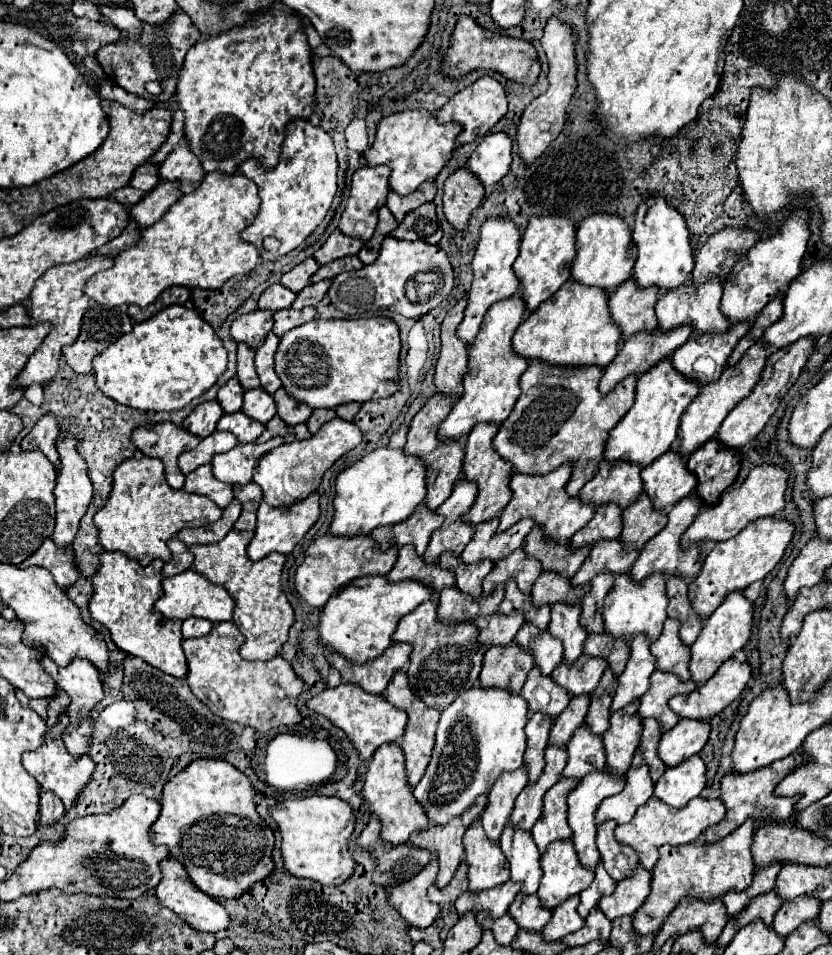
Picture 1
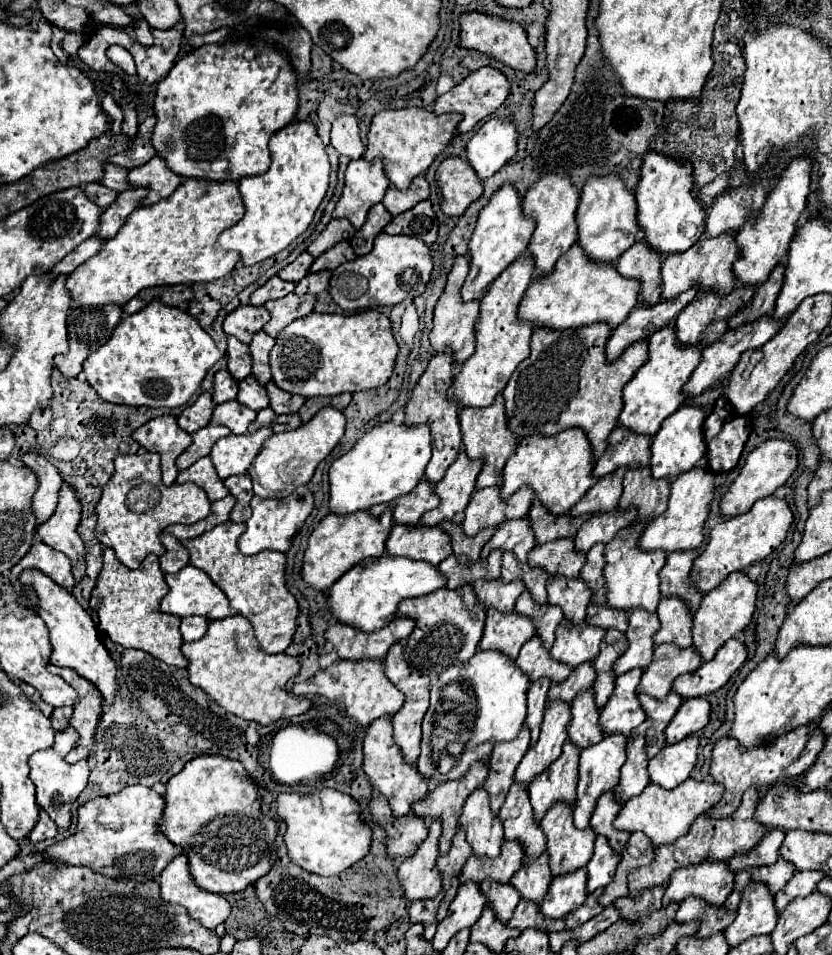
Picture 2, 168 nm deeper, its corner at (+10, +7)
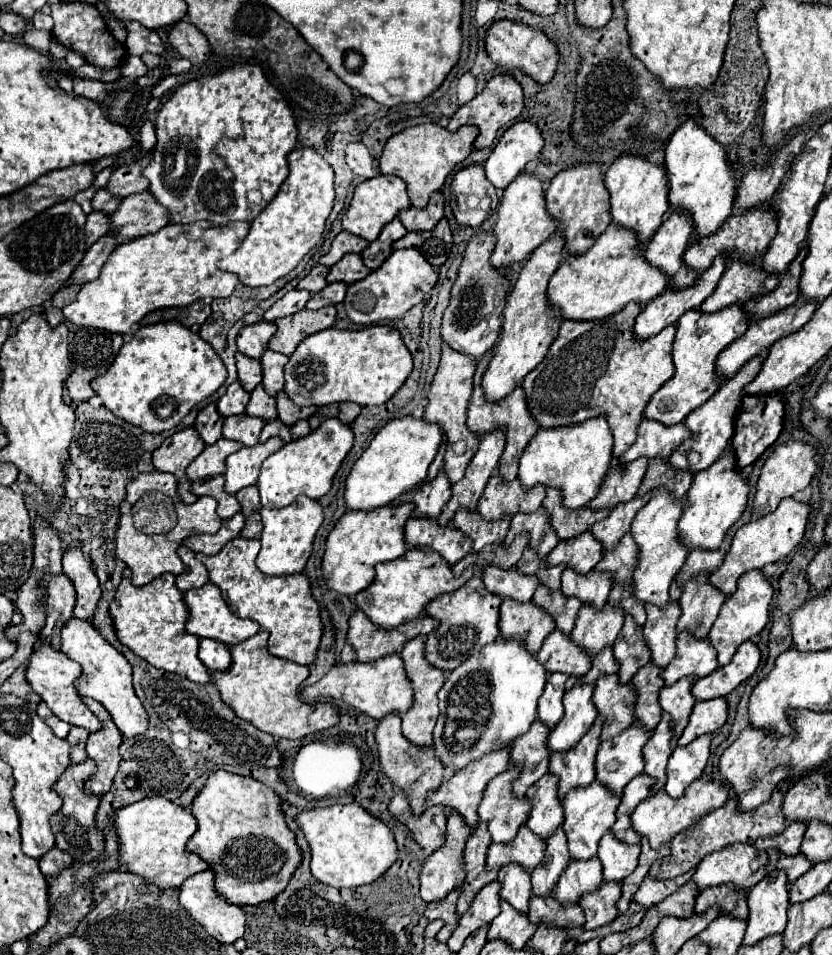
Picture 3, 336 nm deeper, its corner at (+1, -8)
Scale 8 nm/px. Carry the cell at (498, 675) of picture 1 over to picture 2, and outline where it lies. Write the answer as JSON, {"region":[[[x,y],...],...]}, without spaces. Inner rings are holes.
{"region":[[[488,609],[486,613],[488,617],[480,649],[496,649],[516,659],[522,645],[536,635],[534,621],[516,611],[502,613],[498,609]]]}

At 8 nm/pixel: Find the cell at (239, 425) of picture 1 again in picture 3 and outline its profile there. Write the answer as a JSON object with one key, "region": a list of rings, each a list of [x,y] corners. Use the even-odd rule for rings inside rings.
{"region":[[[247,414],[229,416],[229,418],[225,418],[225,424],[223,424],[223,438],[237,440],[243,446],[255,446],[259,442],[263,424],[265,424],[263,420],[251,418]]]}

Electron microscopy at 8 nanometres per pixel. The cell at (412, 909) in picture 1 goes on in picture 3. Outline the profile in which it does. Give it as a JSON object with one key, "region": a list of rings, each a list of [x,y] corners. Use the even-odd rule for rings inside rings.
{"region":[[[457,812],[447,818],[445,844],[435,850],[421,868],[421,898],[425,902],[439,902],[449,896],[451,890],[459,888],[465,880],[463,870],[463,848],[471,830],[465,826]]]}

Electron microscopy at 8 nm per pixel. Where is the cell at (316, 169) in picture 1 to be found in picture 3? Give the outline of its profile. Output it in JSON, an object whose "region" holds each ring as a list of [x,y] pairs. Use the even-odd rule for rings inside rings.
{"region":[[[295,148],[289,156],[289,176],[281,184],[275,198],[251,222],[251,230],[241,246],[227,258],[219,260],[217,268],[233,272],[245,286],[269,286],[277,278],[289,274],[299,260],[319,242],[325,220],[331,214],[335,190],[333,168],[313,148]]]}

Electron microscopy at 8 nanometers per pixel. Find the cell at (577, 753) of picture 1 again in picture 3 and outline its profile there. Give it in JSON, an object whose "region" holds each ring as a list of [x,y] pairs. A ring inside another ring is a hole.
{"region":[[[617,674],[613,676],[601,676],[595,684],[593,692],[593,704],[597,712],[605,718],[601,742],[613,740],[613,736],[619,736],[625,728],[629,728],[635,722],[633,716],[633,688],[629,684],[619,684]]]}

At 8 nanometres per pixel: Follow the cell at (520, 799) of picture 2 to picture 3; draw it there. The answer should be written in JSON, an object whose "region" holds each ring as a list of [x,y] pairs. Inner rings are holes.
{"region":[[[545,774],[537,780],[525,794],[525,800],[531,802],[531,812],[525,822],[525,826],[541,836],[541,840],[547,840],[557,832],[563,820],[563,808],[557,798],[557,778],[553,774]]]}

